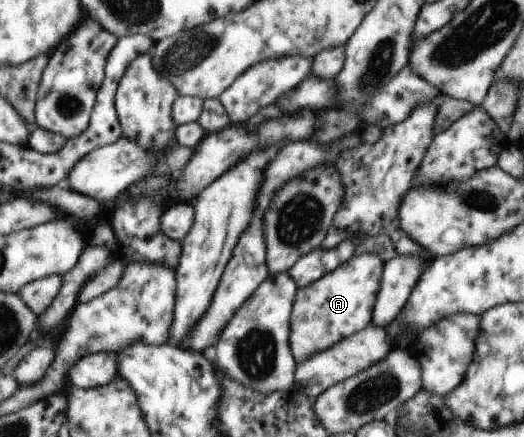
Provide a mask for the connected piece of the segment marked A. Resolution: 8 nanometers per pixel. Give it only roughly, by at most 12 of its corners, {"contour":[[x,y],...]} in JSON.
{"contour":[[352,255],[289,316],[298,364],[371,322],[383,261]]}

